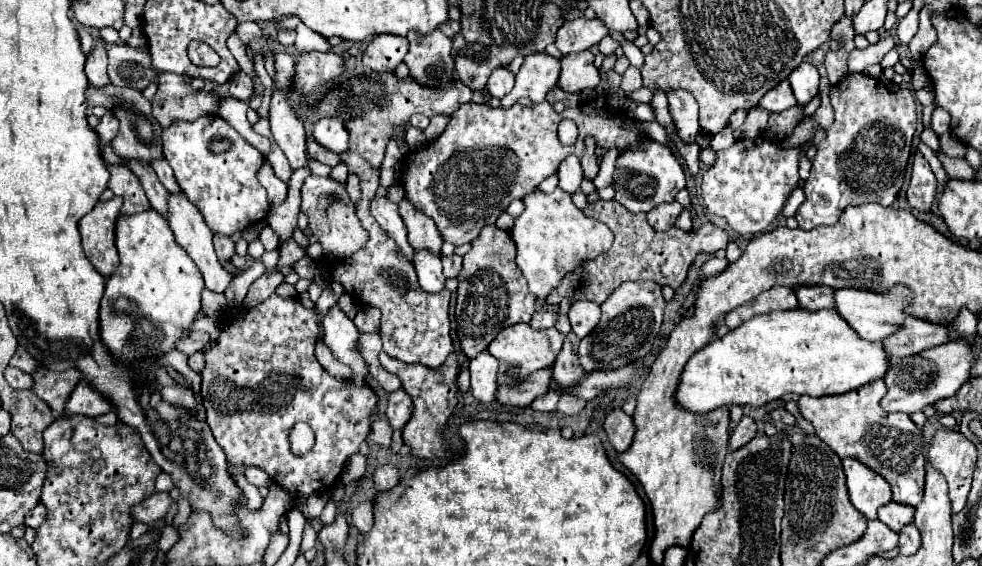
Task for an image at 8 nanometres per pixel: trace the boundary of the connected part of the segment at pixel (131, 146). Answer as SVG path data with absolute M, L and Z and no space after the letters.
M88 86L88 104L98 106L108 102L108 98L114 98L114 112L120 118L120 130L116 134L116 138L112 140L112 148L120 158L128 158L128 160L142 160L146 164L152 164L156 160L164 158L162 152L162 126L158 124L158 120L152 116L150 110L150 102L134 88L118 88L118 86L106 86L106 88L90 88Z

